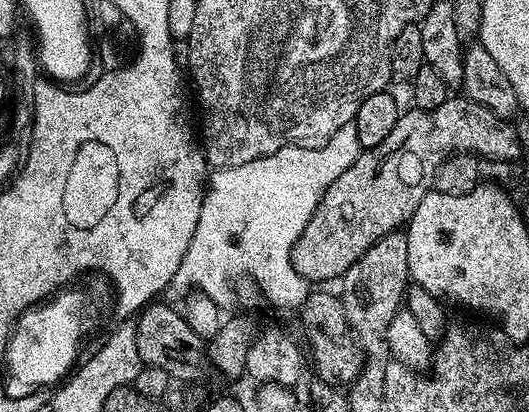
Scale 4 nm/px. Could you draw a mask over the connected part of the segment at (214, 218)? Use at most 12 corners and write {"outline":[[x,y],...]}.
{"outline":[[320,148],[215,169],[167,291],[219,306],[243,276],[274,307],[310,284],[294,242],[360,157]]}

